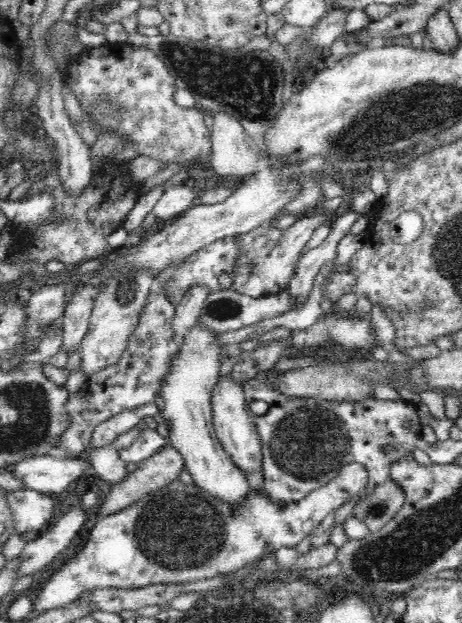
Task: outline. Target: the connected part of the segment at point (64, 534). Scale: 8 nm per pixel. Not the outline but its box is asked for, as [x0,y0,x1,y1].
[19,506,89,576]

